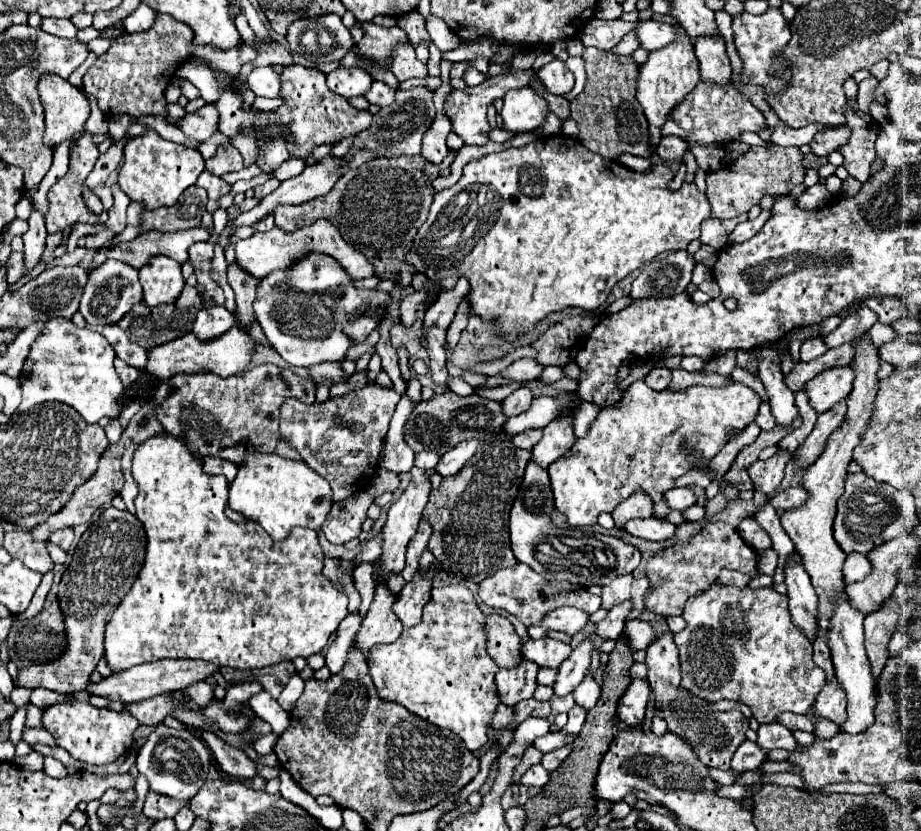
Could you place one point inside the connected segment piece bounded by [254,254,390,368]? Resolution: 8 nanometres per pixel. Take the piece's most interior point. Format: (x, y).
(301, 311)

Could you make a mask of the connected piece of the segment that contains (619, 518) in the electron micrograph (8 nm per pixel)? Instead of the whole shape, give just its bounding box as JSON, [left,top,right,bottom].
[612,492,652,528]

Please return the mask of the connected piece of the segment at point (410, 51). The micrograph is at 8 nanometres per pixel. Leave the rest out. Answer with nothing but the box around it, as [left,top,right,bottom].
[392,46,428,82]

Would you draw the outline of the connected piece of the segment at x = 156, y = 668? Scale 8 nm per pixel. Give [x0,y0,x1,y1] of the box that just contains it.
[86,660,220,702]

